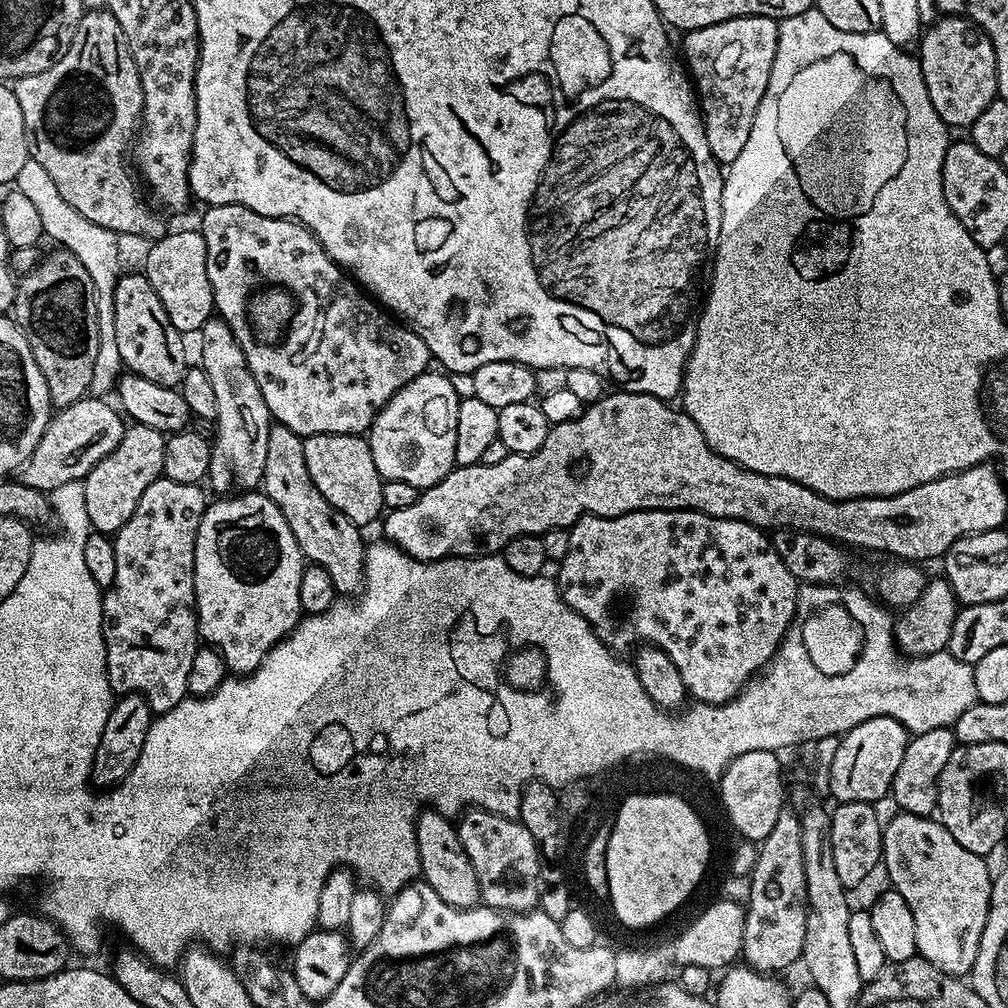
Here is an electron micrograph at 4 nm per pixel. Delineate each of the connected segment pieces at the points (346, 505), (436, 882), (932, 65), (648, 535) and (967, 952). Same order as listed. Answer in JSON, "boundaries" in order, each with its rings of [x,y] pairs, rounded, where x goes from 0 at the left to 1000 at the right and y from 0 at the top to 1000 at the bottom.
{"boundaries":[[[[312,431],[301,434],[301,438],[304,466],[308,466],[308,475],[315,482],[315,490],[354,522],[369,520],[373,515],[374,519],[382,507],[379,498],[381,477],[371,462],[371,450],[367,450],[364,436],[360,432]]],[[[432,804],[418,805],[413,812],[413,838],[417,852],[417,869],[420,876],[426,877],[442,895],[451,901],[470,901],[477,896],[474,871],[466,851],[460,846],[460,840],[452,827],[449,814]]],[[[935,16],[932,20],[922,23],[913,37],[911,59],[919,89],[923,93],[923,101],[927,101],[927,109],[931,109],[937,122],[945,128],[959,128],[966,121],[966,117],[970,117],[970,113],[974,113],[974,109],[978,109],[978,105],[982,105],[982,101],[989,98],[986,46],[977,32],[958,17]]],[[[645,506],[644,508],[626,508],[616,512],[577,512],[563,525],[565,546],[562,546],[562,554],[554,557],[556,571],[554,582],[556,591],[581,617],[591,624],[591,631],[612,649],[619,649],[632,637],[639,636],[650,639],[673,661],[677,669],[677,677],[686,688],[691,688],[698,698],[719,698],[733,688],[735,682],[751,670],[769,649],[782,627],[782,622],[790,614],[790,592],[792,576],[784,565],[780,565],[780,558],[768,546],[765,535],[755,525],[735,516],[708,514],[695,508],[682,506]]],[[[890,805],[885,814],[875,821],[875,861],[881,864],[884,884],[899,891],[899,899],[907,906],[907,928],[912,951],[928,958],[940,968],[956,970],[970,950],[970,935],[974,935],[974,923],[978,923],[978,911],[982,899],[985,866],[980,866],[981,854],[970,847],[962,847],[958,839],[946,835],[946,827],[938,823],[932,813],[908,810]]]]}

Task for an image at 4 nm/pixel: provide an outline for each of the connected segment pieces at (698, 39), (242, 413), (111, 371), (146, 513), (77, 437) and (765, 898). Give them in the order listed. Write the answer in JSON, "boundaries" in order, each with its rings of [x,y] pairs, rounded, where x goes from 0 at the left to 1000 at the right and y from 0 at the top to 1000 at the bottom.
{"boundaries":[[[[733,16],[678,33],[677,60],[692,96],[704,153],[715,165],[726,163],[744,137],[744,125],[768,65],[773,33],[773,23],[759,16]]],[[[205,317],[198,325],[196,336],[196,361],[204,367],[204,375],[208,375],[216,403],[205,479],[210,479],[214,490],[237,490],[257,485],[264,466],[264,442],[272,420],[264,395],[260,395],[252,371],[248,371],[248,363],[244,363],[244,351],[240,351],[240,343],[236,343],[236,335],[232,335],[223,317]]],[[[29,157],[26,165],[18,169],[18,177],[14,180],[15,189],[26,192],[30,200],[38,207],[38,213],[42,215],[44,234],[47,237],[57,238],[61,247],[72,250],[85,264],[85,272],[89,272],[89,280],[93,280],[93,292],[95,293],[95,312],[97,313],[97,355],[93,359],[93,373],[91,375],[90,388],[95,391],[107,391],[116,384],[117,376],[121,371],[119,352],[117,351],[117,335],[113,335],[113,288],[115,281],[119,279],[121,267],[119,267],[119,241],[120,235],[116,231],[105,228],[105,224],[97,224],[97,220],[89,220],[89,216],[81,216],[62,191],[58,185],[54,185],[50,173],[46,173],[37,159]]],[[[162,474],[149,478],[137,497],[129,518],[113,532],[113,577],[102,588],[101,629],[105,641],[105,665],[112,688],[135,687],[158,708],[168,706],[187,690],[188,657],[196,642],[194,590],[192,589],[192,538],[196,518],[204,503],[198,480],[173,478]]],[[[88,391],[83,396],[59,406],[49,416],[42,435],[38,435],[34,450],[30,450],[23,464],[19,465],[20,479],[47,490],[58,486],[58,482],[82,477],[83,472],[89,470],[89,466],[93,466],[93,462],[101,458],[101,454],[105,454],[105,450],[113,446],[117,438],[121,438],[125,424],[124,414],[103,397],[106,396]]],[[[789,805],[772,808],[768,823],[753,834],[750,855],[746,861],[740,892],[740,923],[736,927],[737,955],[750,964],[777,965],[797,946],[800,928],[800,863],[796,851],[796,819]]]]}

